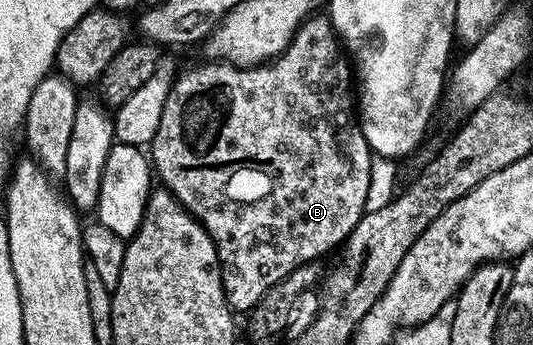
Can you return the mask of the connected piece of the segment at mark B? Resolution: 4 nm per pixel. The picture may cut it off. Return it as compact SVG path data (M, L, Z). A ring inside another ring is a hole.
M301 27L291 38L289 45L266 63L245 67L224 62L204 62L198 68L187 69L182 76L180 73L167 94L167 102L163 102L163 118L159 118L159 130L155 130L151 145L151 164L160 183L209 232L217 248L217 260L221 264L225 297L229 307L237 314L252 310L267 294L267 290L271 290L271 286L278 284L300 264L320 261L320 256L328 248L336 249L349 237L351 230L355 230L355 226L366 213L367 186L371 182L371 166L375 156L363 134L359 112L355 107L354 69L340 39L325 40L323 29L309 27Z

